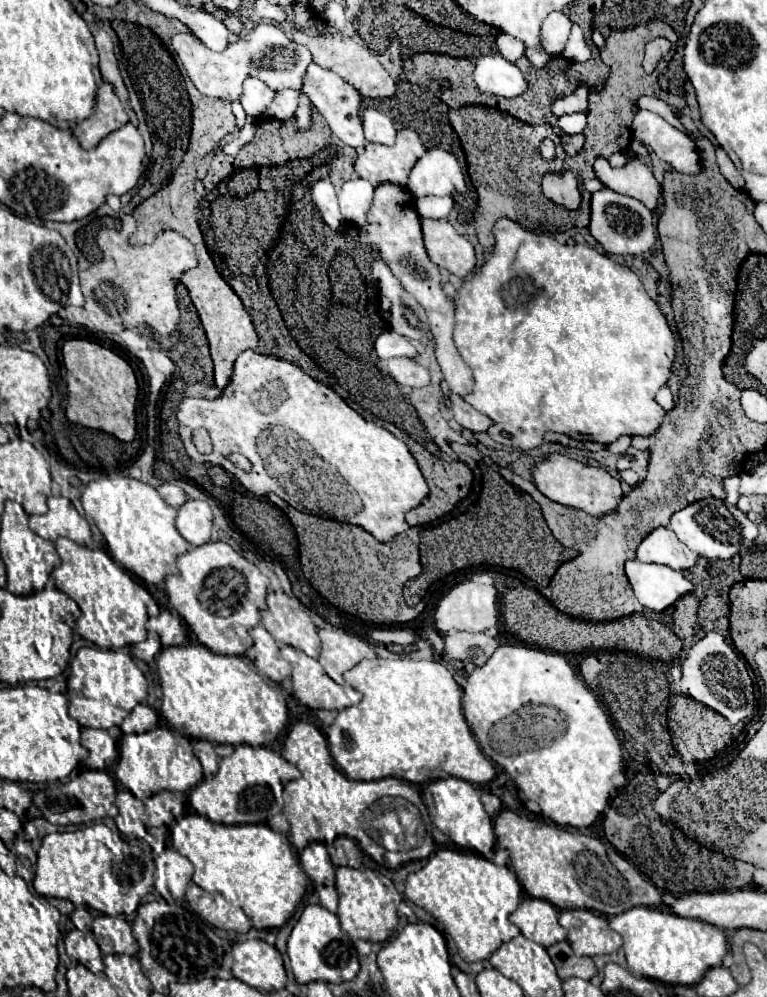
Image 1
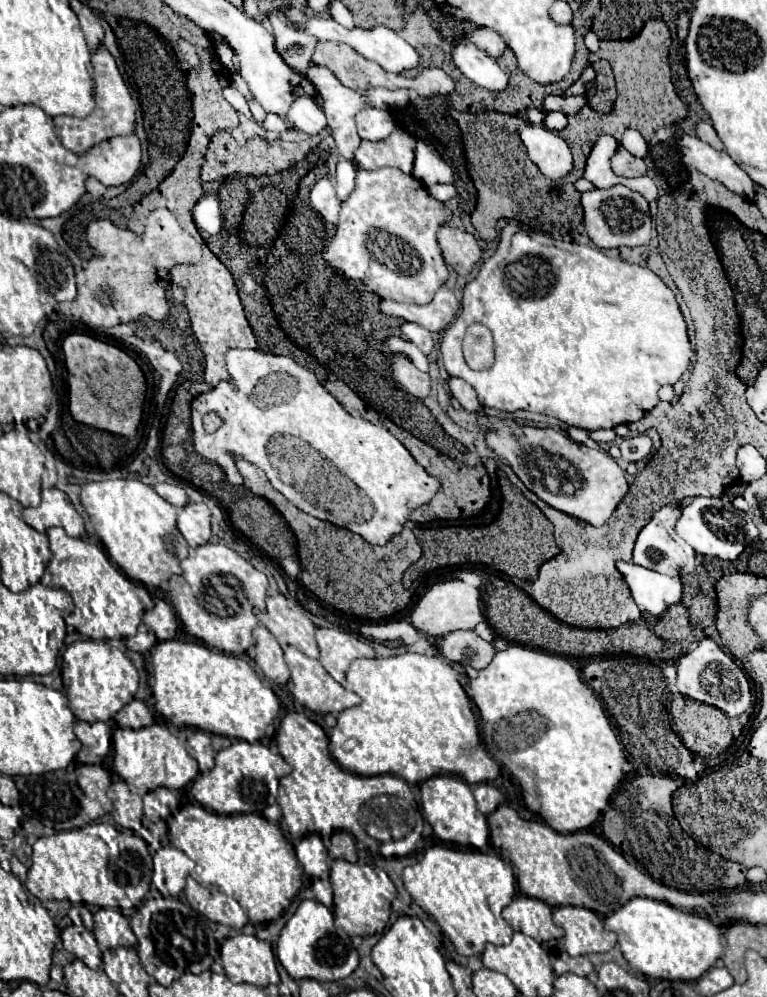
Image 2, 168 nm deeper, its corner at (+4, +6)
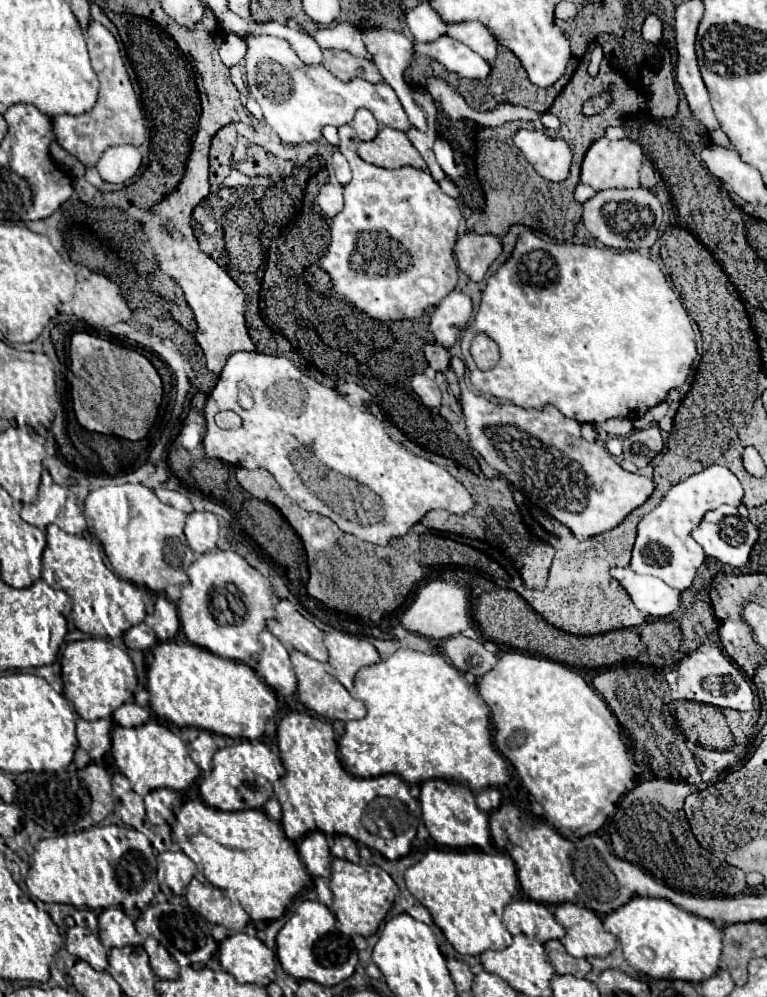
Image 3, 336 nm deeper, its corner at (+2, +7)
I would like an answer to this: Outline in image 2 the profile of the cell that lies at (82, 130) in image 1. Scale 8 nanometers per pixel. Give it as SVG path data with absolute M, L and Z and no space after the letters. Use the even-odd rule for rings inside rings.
M100 46L92 54L92 66L94 66L94 84L96 84L96 108L92 110L92 114L88 114L86 118L72 118L72 116L54 118L54 126L60 142L76 154L84 154L86 150L90 150L92 146L100 144L106 138L130 134L136 125L136 111L139 104L130 96L110 52Z

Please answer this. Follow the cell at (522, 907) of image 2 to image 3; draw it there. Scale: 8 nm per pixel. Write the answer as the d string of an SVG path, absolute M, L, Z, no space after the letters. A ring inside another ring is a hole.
M519 884L512 893L510 903L504 909L504 925L512 933L510 945L514 943L516 935L526 935L530 939L536 939L542 943L542 947L550 939L562 939L566 931L562 929L560 923L556 923L554 914L550 913L548 906L521 898L518 891Z

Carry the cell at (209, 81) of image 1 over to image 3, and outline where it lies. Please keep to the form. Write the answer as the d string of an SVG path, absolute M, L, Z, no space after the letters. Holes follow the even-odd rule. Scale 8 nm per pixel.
M348 21L336 23L334 27L318 29L312 37L318 41L320 49L340 49L340 51L352 53L354 57L372 61L372 55L362 41L362 33L354 29L354 25L350 25Z

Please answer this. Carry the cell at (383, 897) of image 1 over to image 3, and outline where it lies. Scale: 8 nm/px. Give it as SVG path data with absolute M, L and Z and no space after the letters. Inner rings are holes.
M346 859L332 861L330 889L334 893L332 913L336 917L336 927L344 935L350 935L350 937L354 937L354 935L368 937L368 935L376 933L394 903L394 897L398 895L396 883L384 869L380 869L378 865L356 865Z

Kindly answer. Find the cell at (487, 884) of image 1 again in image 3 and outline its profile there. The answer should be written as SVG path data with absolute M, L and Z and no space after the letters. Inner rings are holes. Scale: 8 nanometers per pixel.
M430 849L424 859L410 869L406 869L406 887L408 891L430 911L434 923L442 929L446 939L460 955L480 955L486 949L506 949L512 941L512 935L502 923L502 909L510 903L512 893L518 887L516 865L510 855L488 855L482 851L460 851Z

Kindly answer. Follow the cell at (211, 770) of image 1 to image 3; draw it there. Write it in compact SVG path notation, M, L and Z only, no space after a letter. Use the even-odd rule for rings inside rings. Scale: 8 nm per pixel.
M200 731L198 737L194 741L190 741L190 757L204 773L208 773L212 769L212 757L216 751L218 751L218 747L208 731Z

